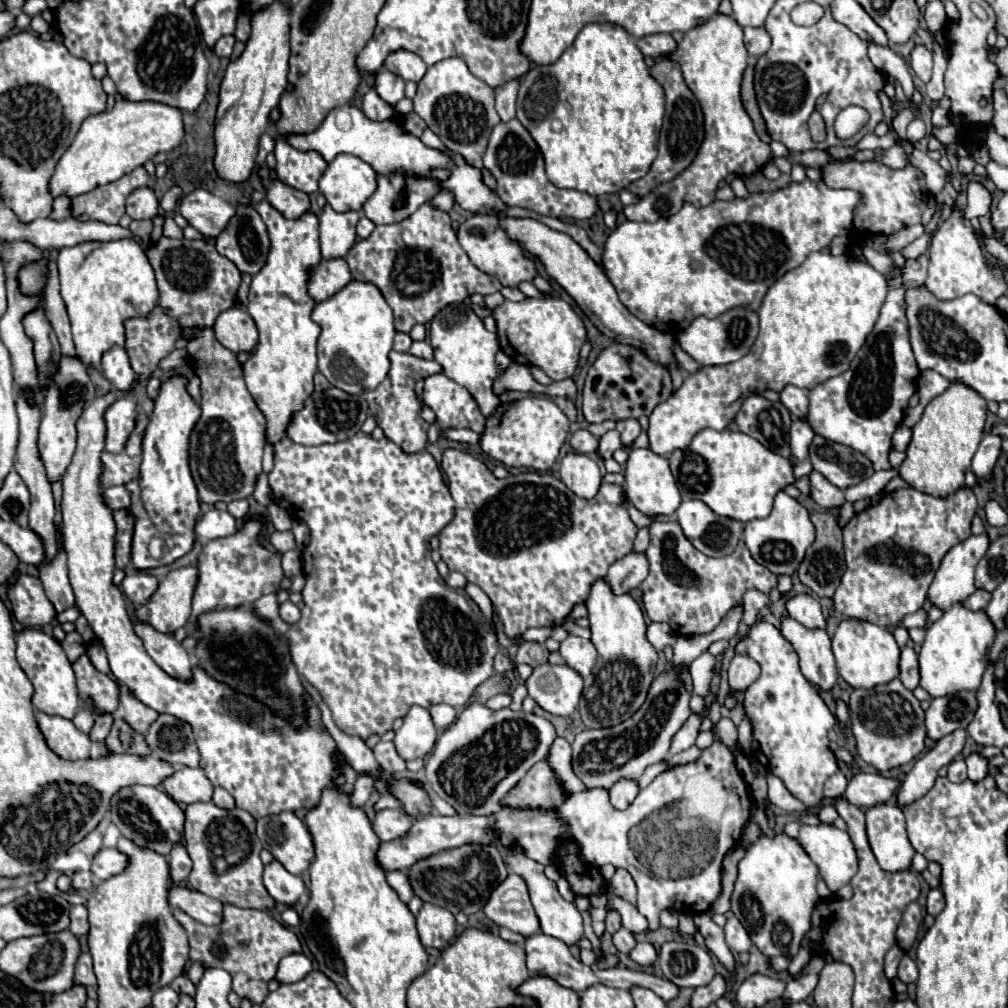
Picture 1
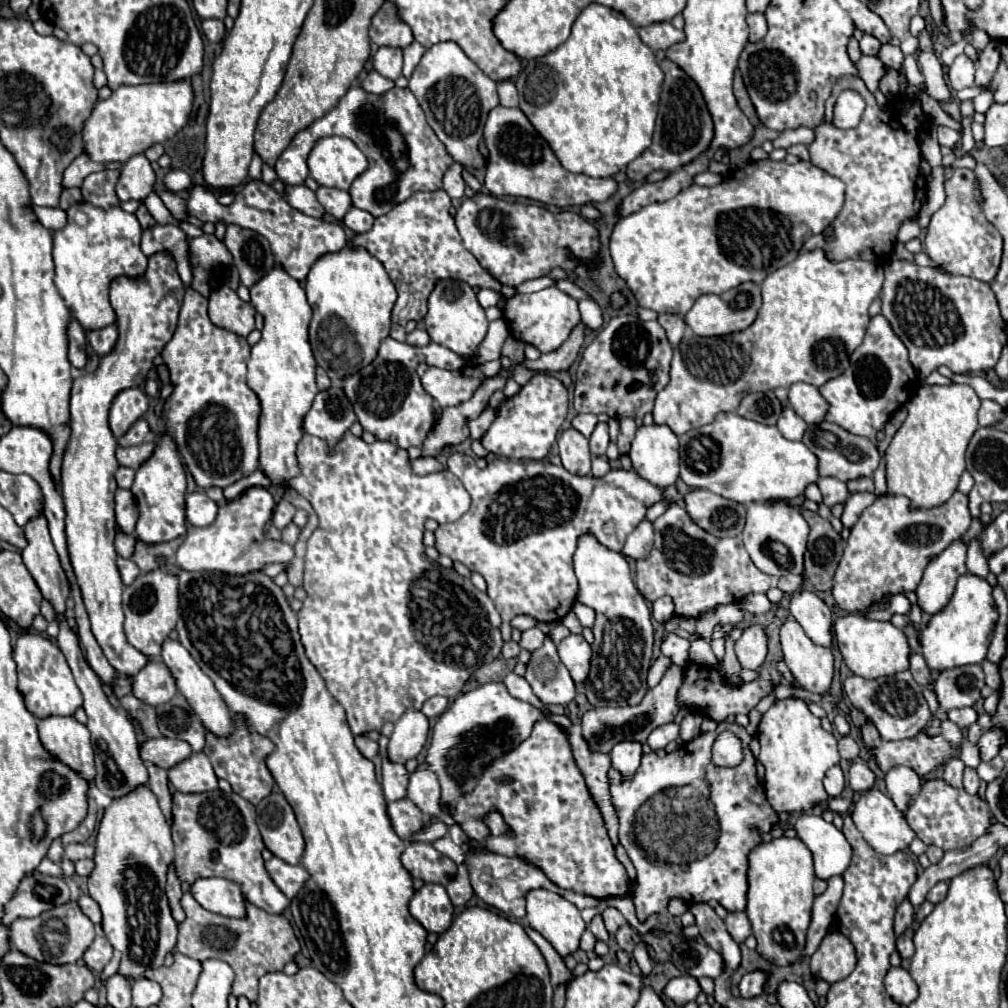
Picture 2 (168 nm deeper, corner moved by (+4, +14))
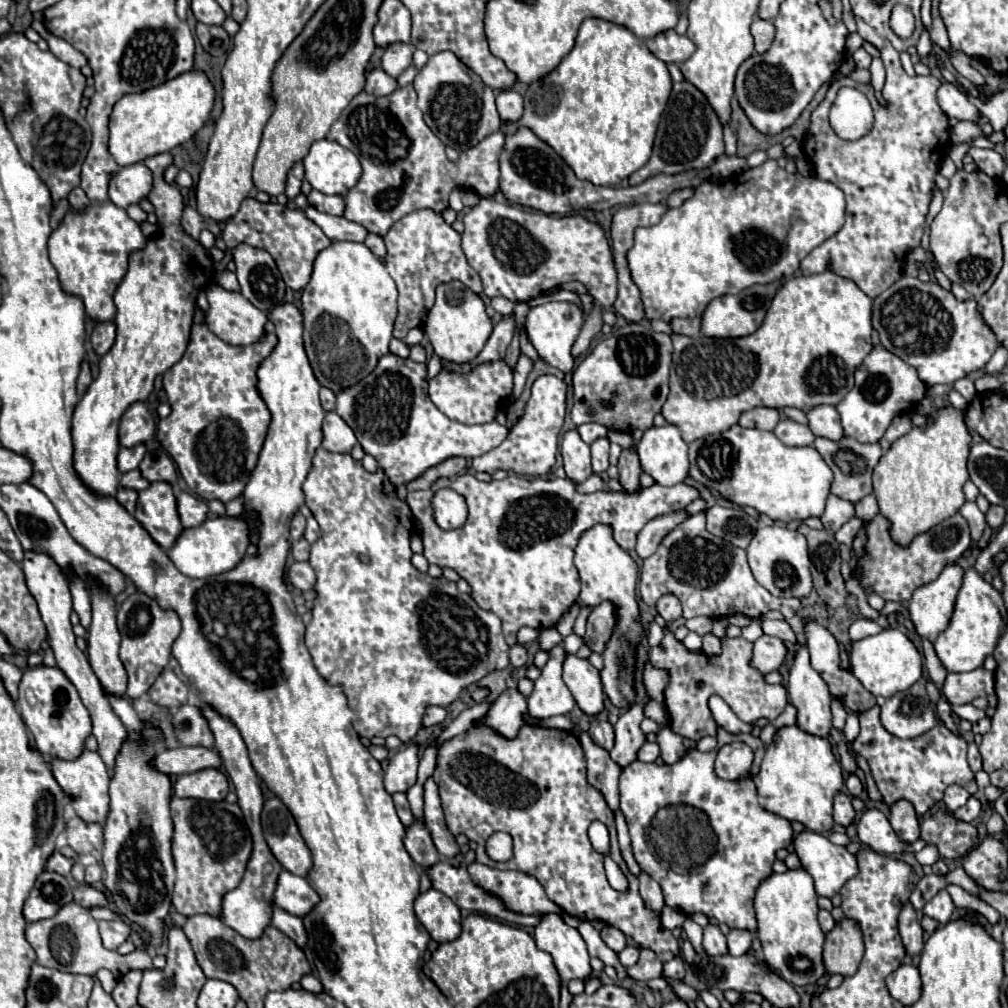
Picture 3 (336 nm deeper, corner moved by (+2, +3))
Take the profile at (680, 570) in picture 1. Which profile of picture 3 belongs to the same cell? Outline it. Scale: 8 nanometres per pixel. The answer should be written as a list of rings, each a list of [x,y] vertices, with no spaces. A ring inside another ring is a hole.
[[[704,511],[692,515],[688,521],[672,529],[672,533],[662,539],[658,551],[644,559],[640,575],[642,601],[646,605],[656,605],[656,601],[666,593],[672,593],[682,601],[684,619],[692,619],[698,615],[716,619],[736,613],[754,619],[762,617],[772,609],[780,611],[786,619],[790,619],[800,609],[800,599],[774,597],[762,585],[758,585],[748,567],[746,551],[708,533]]]

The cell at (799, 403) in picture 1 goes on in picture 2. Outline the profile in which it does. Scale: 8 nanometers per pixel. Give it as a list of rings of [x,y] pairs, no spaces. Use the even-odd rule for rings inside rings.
[[[796,382],[788,388],[788,400],[792,408],[808,422],[818,424],[826,414],[826,400],[820,396],[818,388],[806,382]]]

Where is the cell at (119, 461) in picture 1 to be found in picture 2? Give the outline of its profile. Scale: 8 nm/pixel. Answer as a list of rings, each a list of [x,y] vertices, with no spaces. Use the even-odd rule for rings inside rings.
[[[142,442],[140,446],[128,446],[128,448],[118,446],[116,460],[120,466],[128,466],[128,468],[136,470],[146,458],[150,458],[152,450],[154,450],[154,442]]]

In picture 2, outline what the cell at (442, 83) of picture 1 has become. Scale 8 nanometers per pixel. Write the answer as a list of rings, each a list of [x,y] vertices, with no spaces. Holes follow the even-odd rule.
[[[440,42],[424,52],[408,88],[420,102],[426,122],[444,142],[453,160],[466,168],[486,168],[486,160],[482,160],[478,146],[488,112],[498,104],[496,82],[490,80],[474,62],[470,62],[456,42]]]

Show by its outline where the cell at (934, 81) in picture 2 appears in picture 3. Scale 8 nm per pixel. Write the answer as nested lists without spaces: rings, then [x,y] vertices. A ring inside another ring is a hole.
[[[942,83],[942,87],[938,89],[938,103],[940,103],[942,111],[948,117],[954,117],[958,121],[980,123],[980,119],[982,119],[980,109],[968,99],[968,95],[964,95],[962,91],[958,91],[950,83]]]

